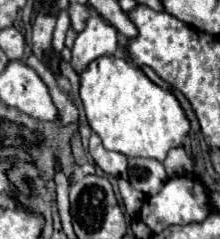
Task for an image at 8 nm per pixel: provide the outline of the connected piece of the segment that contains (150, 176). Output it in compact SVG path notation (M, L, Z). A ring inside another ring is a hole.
M129 158L129 170L127 170L127 180L133 188L153 196L163 188L167 182L167 172L159 160L151 158Z

